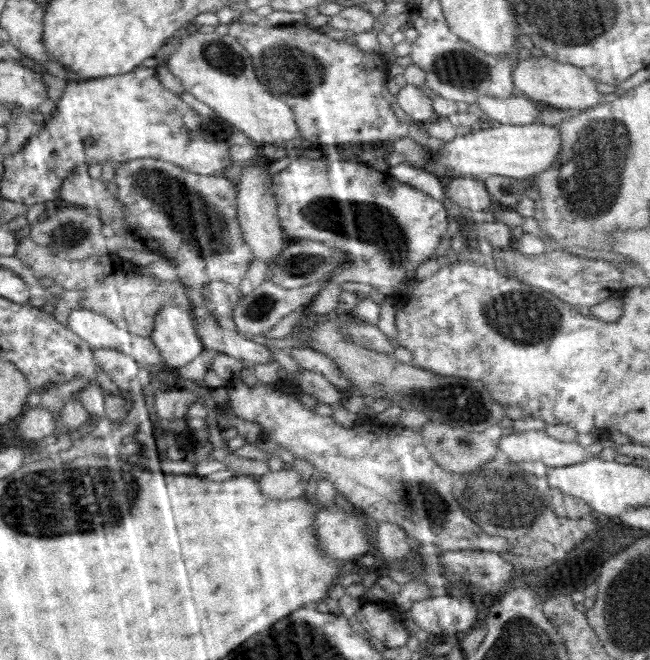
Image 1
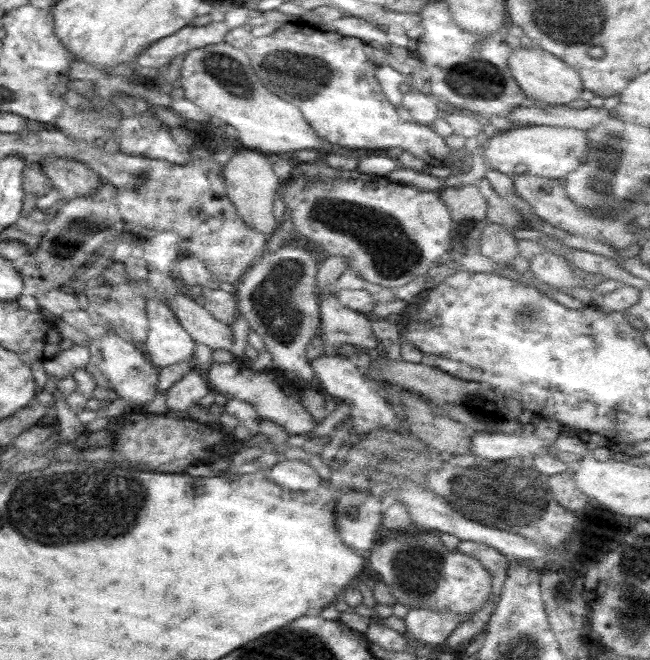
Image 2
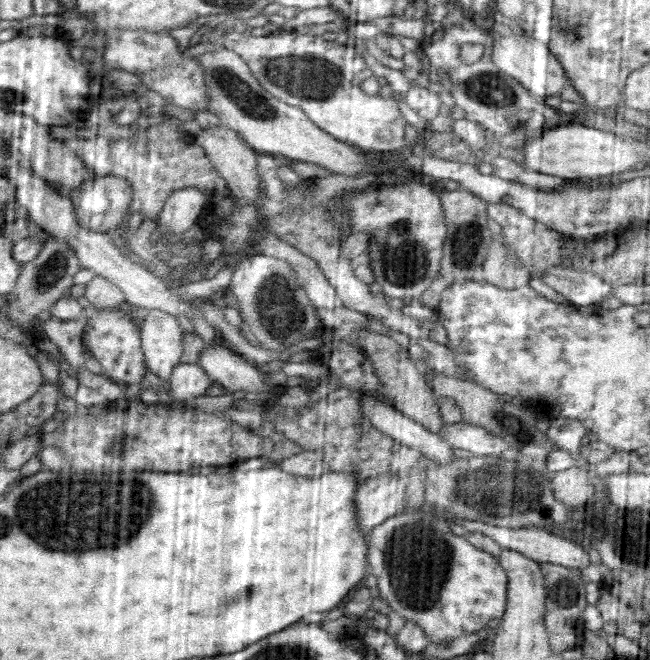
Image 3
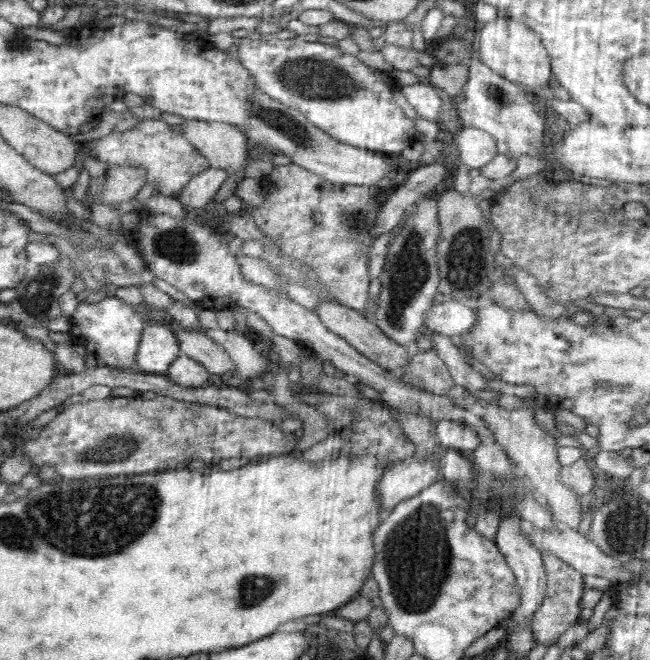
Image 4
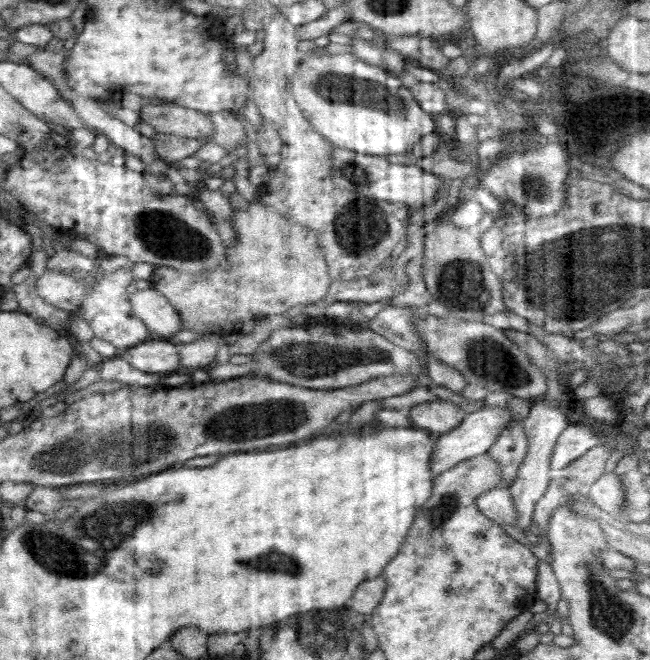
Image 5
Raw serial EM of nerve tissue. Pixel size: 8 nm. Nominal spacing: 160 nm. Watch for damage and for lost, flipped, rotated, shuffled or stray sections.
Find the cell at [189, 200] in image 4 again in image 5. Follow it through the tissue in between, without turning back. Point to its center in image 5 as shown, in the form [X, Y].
[229, 132]

